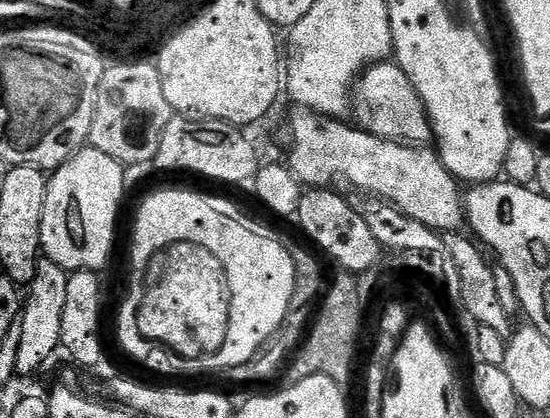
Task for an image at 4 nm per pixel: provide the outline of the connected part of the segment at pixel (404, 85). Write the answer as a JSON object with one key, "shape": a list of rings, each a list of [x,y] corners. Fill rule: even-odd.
{"shape":[[[396,62],[375,63],[367,68],[355,84],[351,107],[355,115],[357,111],[356,122],[381,139],[395,139],[410,145],[433,139],[433,126],[429,123],[423,101],[411,85],[407,73],[403,73]]]}

